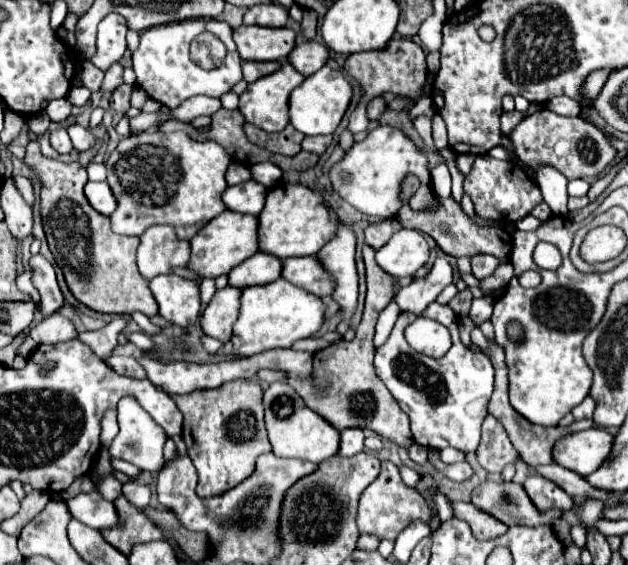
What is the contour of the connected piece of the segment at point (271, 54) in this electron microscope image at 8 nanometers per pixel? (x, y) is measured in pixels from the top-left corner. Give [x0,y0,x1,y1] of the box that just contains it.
[233,25,295,61]

